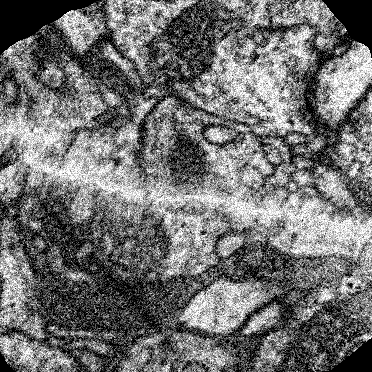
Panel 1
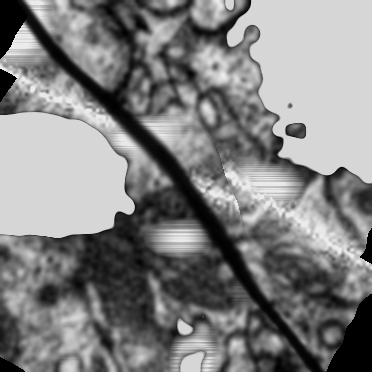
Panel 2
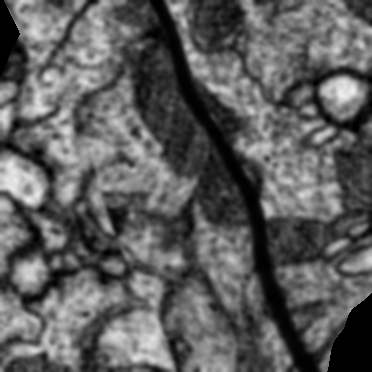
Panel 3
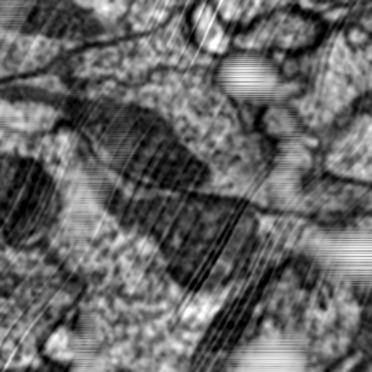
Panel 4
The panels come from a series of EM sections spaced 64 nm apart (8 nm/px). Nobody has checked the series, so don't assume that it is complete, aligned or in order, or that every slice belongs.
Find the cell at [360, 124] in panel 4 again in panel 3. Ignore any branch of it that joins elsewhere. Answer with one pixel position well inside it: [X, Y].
[148, 337]

